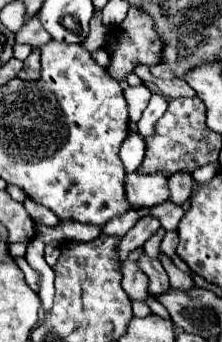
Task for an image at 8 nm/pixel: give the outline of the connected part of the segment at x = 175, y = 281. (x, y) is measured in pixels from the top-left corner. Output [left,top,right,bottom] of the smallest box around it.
[160,258,194,292]

